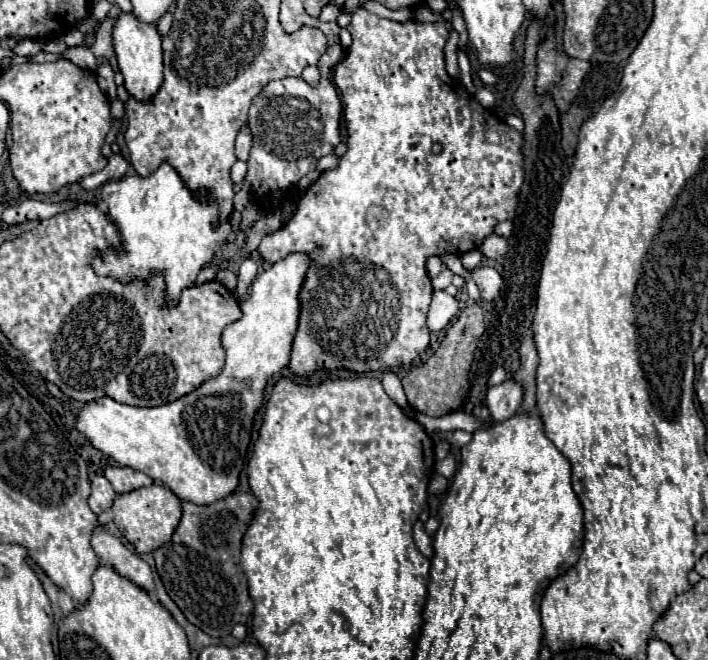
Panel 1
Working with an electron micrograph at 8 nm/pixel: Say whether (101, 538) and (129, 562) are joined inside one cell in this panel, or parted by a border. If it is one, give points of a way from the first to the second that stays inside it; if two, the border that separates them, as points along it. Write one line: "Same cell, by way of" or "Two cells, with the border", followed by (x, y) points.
Same cell, by way of (115, 548)

